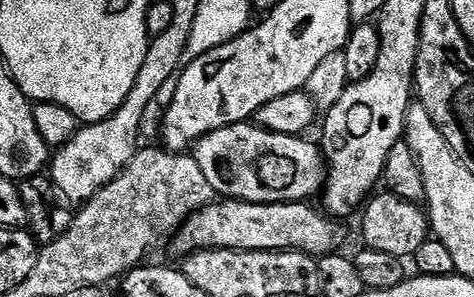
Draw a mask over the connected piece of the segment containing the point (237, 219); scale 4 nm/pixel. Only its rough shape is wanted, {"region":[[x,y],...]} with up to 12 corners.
{"region":[[219,199],[174,233],[206,248],[342,252],[341,219],[310,202]]}

